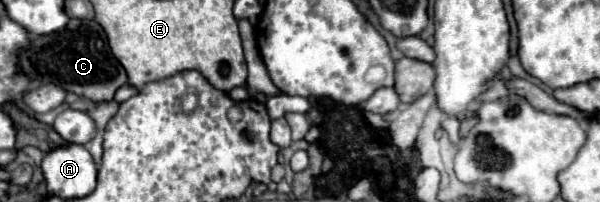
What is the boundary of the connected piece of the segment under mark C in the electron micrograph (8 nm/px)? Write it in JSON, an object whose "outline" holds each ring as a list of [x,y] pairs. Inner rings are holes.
{"outline":[[[71,20],[61,32],[71,34],[49,34],[49,36],[29,36],[29,46],[19,52],[19,72],[25,72],[33,82],[49,82],[59,88],[85,96],[91,102],[111,102],[119,86],[127,82],[125,70],[111,56],[107,46],[107,36],[95,20]]]}

